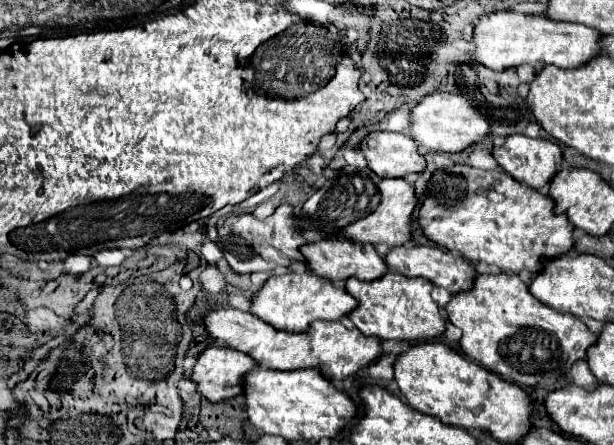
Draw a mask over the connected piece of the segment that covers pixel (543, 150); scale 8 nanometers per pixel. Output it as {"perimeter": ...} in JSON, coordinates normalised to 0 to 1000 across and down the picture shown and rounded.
{"perimeter":[[[832,303],[819,330],[803,335],[813,375],[842,407],[881,425],[917,366],[917,339],[894,312],[865,312],[858,303]]]}

